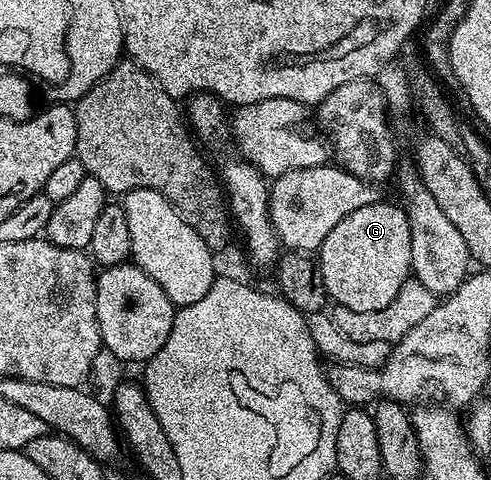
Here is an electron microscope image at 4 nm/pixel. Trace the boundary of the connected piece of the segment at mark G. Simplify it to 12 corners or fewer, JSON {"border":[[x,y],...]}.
{"border":[[363,205],[319,252],[326,296],[387,309],[411,278],[404,206]]}

